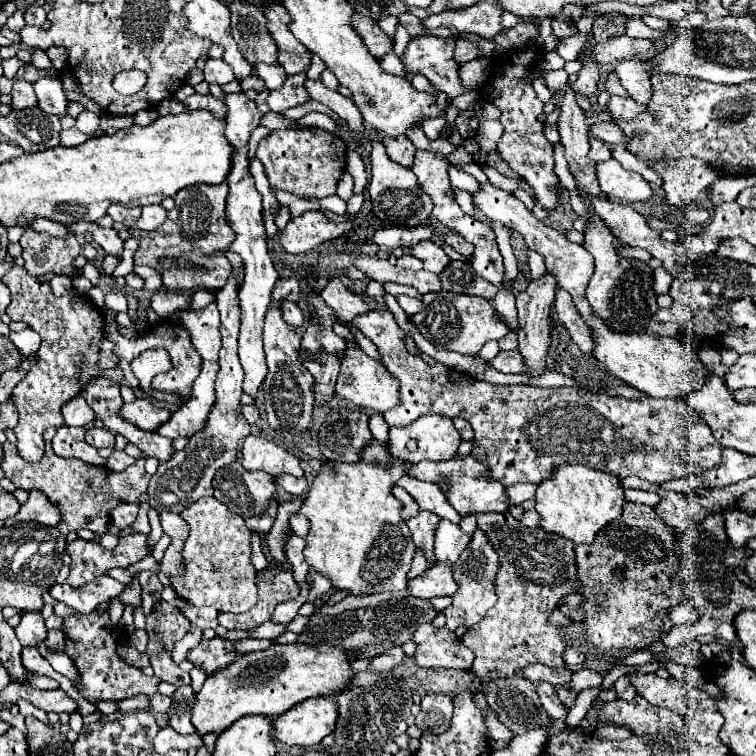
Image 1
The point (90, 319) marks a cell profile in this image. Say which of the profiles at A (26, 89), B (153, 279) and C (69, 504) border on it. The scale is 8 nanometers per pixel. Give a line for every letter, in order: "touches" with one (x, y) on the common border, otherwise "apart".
A: apart
B: apart
C: touches (43, 447)

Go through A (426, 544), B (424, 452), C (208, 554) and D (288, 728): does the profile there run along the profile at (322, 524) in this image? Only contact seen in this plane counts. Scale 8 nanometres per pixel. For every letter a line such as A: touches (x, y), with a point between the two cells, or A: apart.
A: touches (411, 534)
B: touches (394, 455)
C: apart
D: apart

